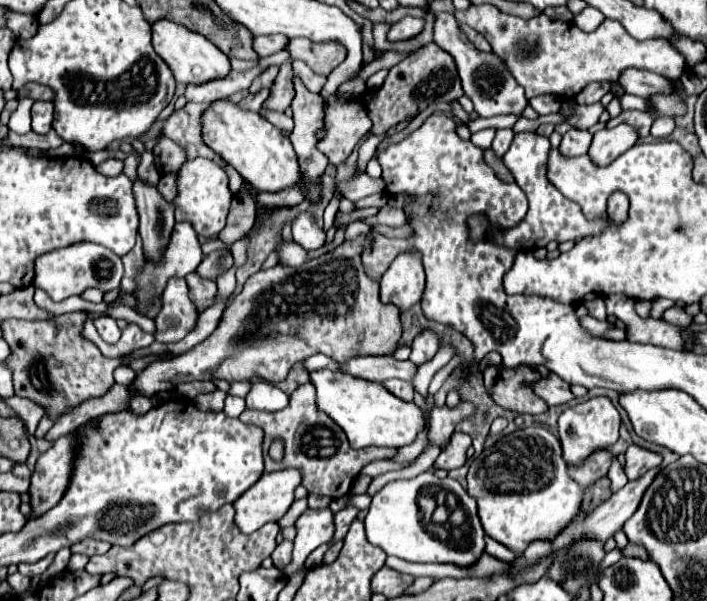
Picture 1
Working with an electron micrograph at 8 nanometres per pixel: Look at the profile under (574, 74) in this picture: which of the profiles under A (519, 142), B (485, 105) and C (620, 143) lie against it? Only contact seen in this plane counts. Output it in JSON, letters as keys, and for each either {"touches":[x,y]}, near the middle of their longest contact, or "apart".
{"A":"apart","B":{"touches":[511,74]},"C":"apart"}

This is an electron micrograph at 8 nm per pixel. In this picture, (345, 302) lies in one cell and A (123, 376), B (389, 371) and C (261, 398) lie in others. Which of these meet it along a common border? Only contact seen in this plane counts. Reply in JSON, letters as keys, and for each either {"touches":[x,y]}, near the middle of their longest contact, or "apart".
{"A":{"touches":[134,380]},"B":{"touches":[364,355]},"C":{"touches":[268,381]}}

